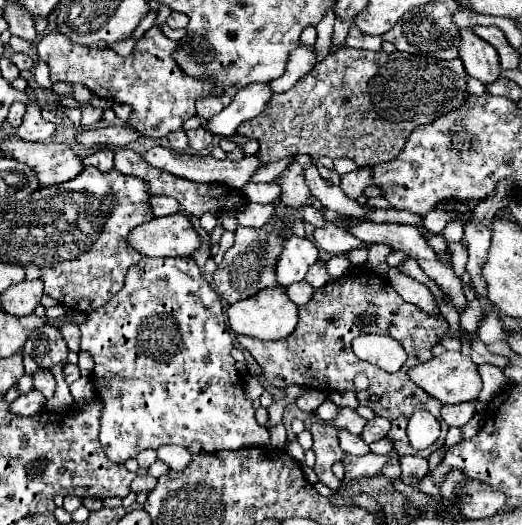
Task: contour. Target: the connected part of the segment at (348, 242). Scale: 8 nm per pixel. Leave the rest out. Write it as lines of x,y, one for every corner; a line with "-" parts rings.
335,225
315,227
313,237
315,237
315,245
327,253
345,253
351,249
369,249
371,247
371,243
359,241
357,237
353,237
351,233
347,233
345,229
339,229

